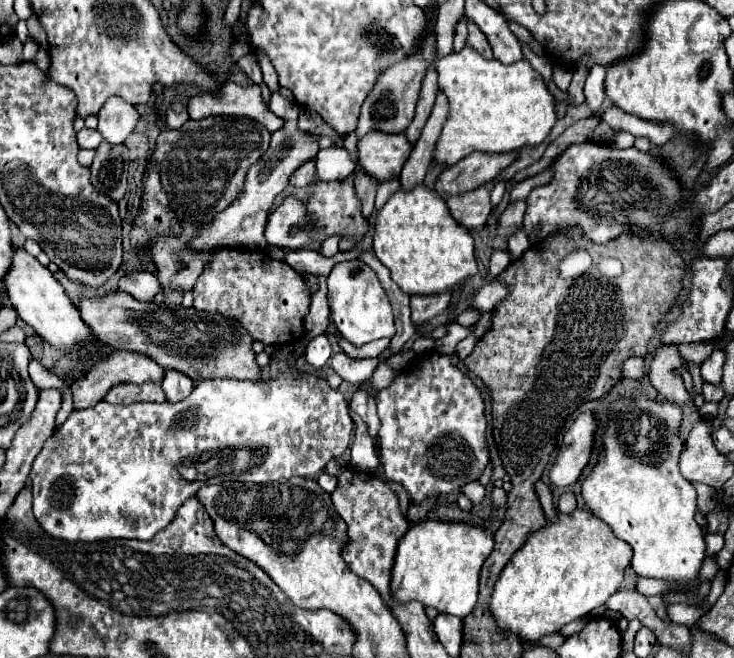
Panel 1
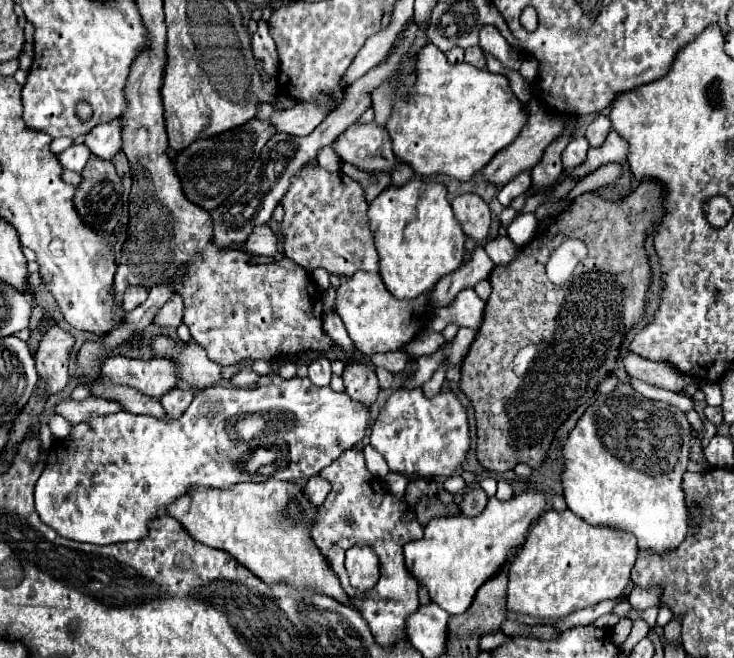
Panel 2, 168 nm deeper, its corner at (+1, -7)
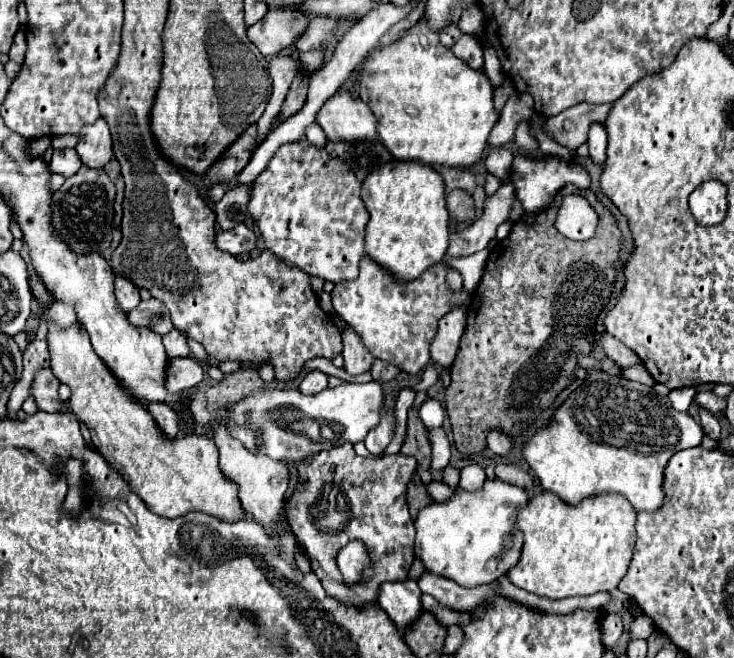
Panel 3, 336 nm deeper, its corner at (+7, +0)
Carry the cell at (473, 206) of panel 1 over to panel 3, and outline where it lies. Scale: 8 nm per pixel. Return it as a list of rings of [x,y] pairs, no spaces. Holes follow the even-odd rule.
[[[454,189],[448,195],[448,211],[456,221],[462,221],[462,223],[470,221],[474,219],[474,199],[470,197],[470,193]]]

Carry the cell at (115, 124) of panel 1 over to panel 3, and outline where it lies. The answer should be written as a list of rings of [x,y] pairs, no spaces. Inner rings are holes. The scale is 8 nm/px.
[[[100,117],[94,123],[82,127],[78,133],[78,145],[74,147],[82,165],[90,169],[102,169],[112,159],[112,137],[106,121]]]

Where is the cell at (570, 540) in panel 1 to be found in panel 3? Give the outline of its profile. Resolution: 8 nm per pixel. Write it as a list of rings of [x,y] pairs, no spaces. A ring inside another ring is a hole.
[[[542,491],[518,513],[524,547],[518,565],[508,571],[508,577],[514,585],[548,599],[612,591],[626,575],[632,559],[634,525],[636,511],[622,495],[594,495],[578,505],[568,505],[558,495]]]

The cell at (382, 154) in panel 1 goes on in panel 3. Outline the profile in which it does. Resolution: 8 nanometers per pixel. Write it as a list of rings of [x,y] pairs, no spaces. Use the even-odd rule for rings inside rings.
[[[352,91],[334,93],[318,111],[316,123],[324,133],[334,139],[374,139],[376,137],[376,119],[370,107],[362,103],[360,97],[354,97]]]

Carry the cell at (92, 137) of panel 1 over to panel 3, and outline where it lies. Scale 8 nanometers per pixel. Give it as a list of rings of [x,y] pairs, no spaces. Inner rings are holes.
[[[60,149],[60,151],[54,151],[48,167],[52,173],[58,173],[62,177],[72,177],[82,167],[82,161],[78,159],[74,149]]]

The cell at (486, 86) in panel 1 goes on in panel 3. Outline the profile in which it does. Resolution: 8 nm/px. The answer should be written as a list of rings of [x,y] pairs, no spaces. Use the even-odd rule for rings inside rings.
[[[420,19],[408,33],[392,41],[366,57],[356,77],[360,99],[368,103],[378,119],[378,137],[384,147],[402,161],[422,161],[426,165],[450,165],[470,167],[474,165],[486,147],[486,139],[492,127],[498,123],[498,115],[492,103],[492,85],[482,71],[470,69],[456,59],[450,47],[444,47],[436,31],[426,27],[426,19]]]

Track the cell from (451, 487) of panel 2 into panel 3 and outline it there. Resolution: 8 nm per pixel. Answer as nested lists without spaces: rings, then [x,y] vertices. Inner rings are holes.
[[[442,427],[438,429],[430,429],[428,433],[428,439],[430,439],[430,447],[432,447],[432,469],[444,469],[448,465],[448,459],[450,459],[450,443],[448,443],[448,437],[444,433]]]

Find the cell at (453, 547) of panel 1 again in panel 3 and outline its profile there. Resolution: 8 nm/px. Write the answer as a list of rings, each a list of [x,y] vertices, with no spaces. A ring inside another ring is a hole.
[[[486,479],[486,483],[474,493],[456,489],[454,495],[444,503],[430,503],[420,511],[418,519],[414,521],[416,527],[414,553],[422,559],[426,571],[448,577],[460,583],[462,587],[478,587],[492,583],[500,575],[506,575],[520,559],[522,533],[516,529],[516,517],[520,509],[526,507],[526,503],[528,503],[528,495],[524,489],[504,483],[500,479]]]

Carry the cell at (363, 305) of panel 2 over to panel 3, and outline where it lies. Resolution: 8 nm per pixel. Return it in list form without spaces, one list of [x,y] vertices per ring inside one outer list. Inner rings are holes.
[[[372,257],[360,261],[360,275],[354,281],[340,281],[332,291],[336,313],[354,327],[368,351],[398,367],[408,375],[418,375],[430,361],[430,343],[438,331],[438,321],[454,307],[464,305],[472,297],[470,291],[450,291],[446,283],[448,267],[436,263],[414,281],[400,281],[388,269],[380,267]]]

